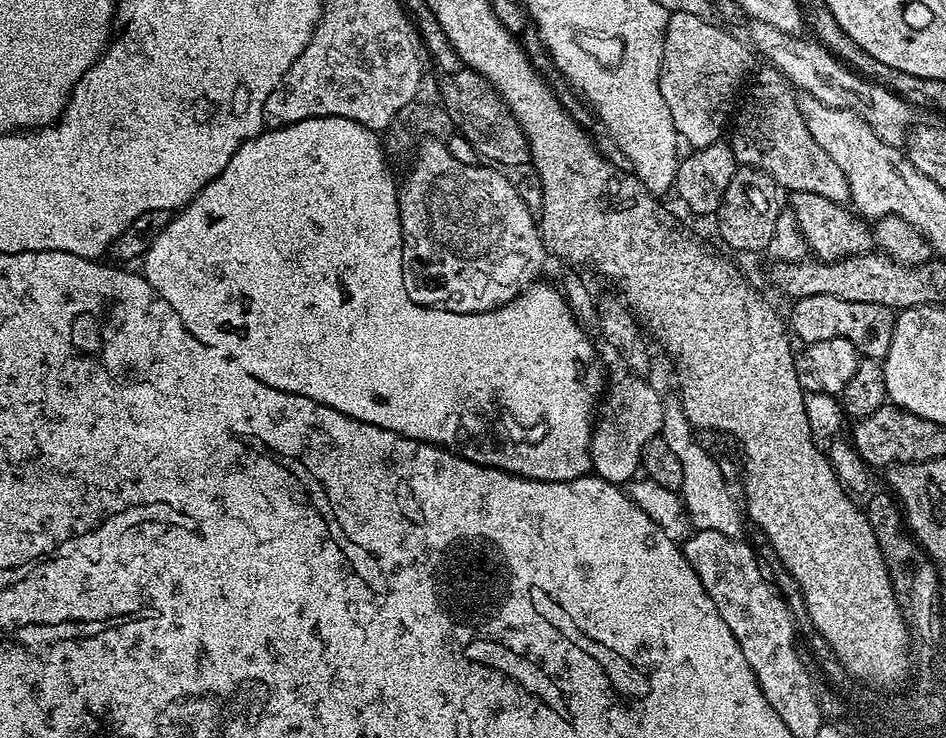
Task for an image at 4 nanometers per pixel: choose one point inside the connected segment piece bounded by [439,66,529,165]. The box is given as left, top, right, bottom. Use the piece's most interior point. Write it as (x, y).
(474, 109)

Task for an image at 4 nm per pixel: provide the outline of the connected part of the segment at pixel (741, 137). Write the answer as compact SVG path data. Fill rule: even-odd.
M764 66L764 69L757 74L756 81L754 80L755 76L747 85L746 95L743 97L744 105L742 105L742 100L730 128L730 136L732 132L730 143L737 165L762 170L775 182L777 189L788 188L789 193L822 194L822 198L830 198L835 204L844 204L849 199L846 174L842 174L842 170L838 170L834 158L830 158L830 154L826 154L826 150L822 150L822 146L818 146L818 142L814 142L814 134L810 134L810 130L806 130L806 122L802 118L797 93L792 93L793 85L789 83L783 73L776 71L771 66Z

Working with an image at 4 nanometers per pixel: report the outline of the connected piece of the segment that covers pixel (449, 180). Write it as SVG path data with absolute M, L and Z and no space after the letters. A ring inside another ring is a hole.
M427 144L420 152L420 160L416 160L416 172L412 172L410 178L404 181L408 184L404 191L404 225L401 226L405 234L405 243L407 245L405 263L405 277L407 291L416 298L417 302L431 306L440 306L444 312L458 314L470 314L471 312L494 312L504 304L510 303L514 297L519 296L529 284L537 279L536 276L544 268L544 263L550 260L549 253L544 246L544 239L540 236L537 217L527 208L525 197L518 195L515 188L498 172L495 166L484 166L480 168L479 163L467 165L464 162L458 162L450 154L447 148L440 148L436 144Z

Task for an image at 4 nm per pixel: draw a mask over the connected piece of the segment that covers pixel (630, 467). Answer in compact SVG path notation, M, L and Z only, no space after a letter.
M629 378L605 395L592 430L592 472L611 484L627 485L641 471L642 446L660 435L664 421L665 397L660 397L644 378Z

